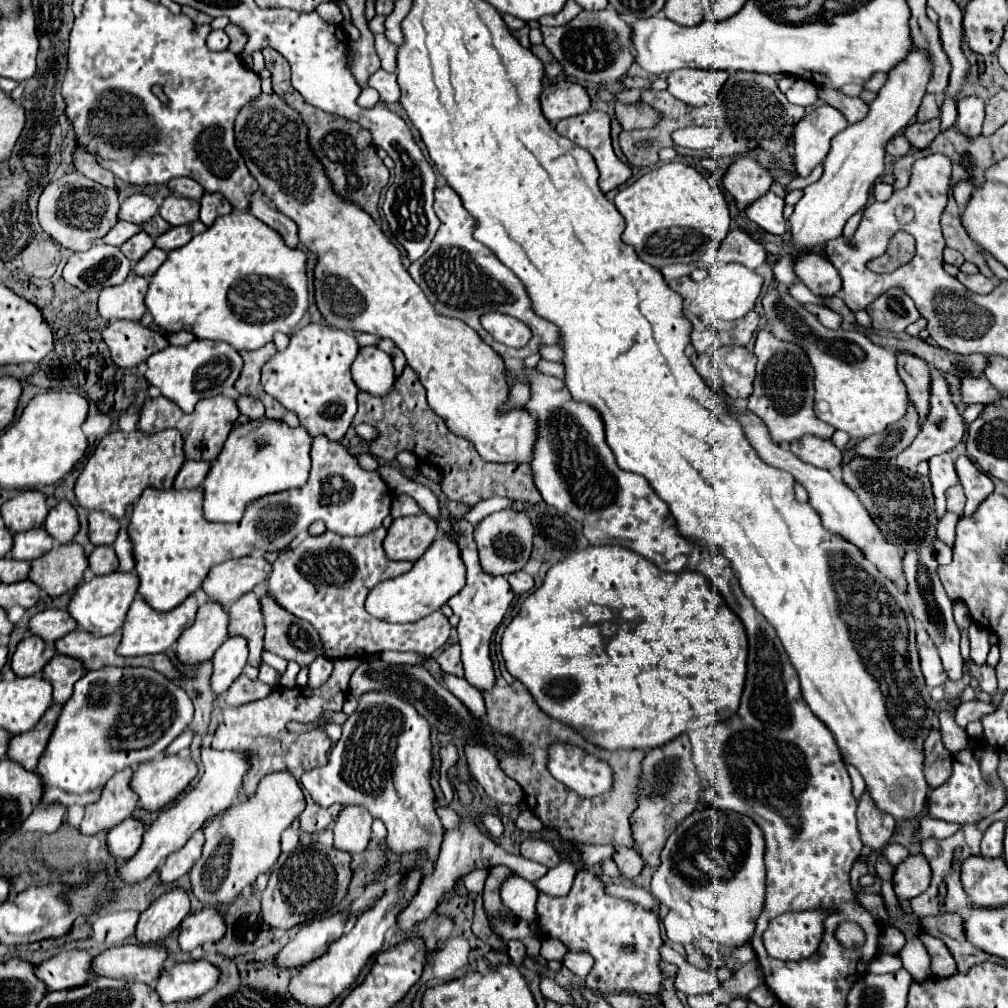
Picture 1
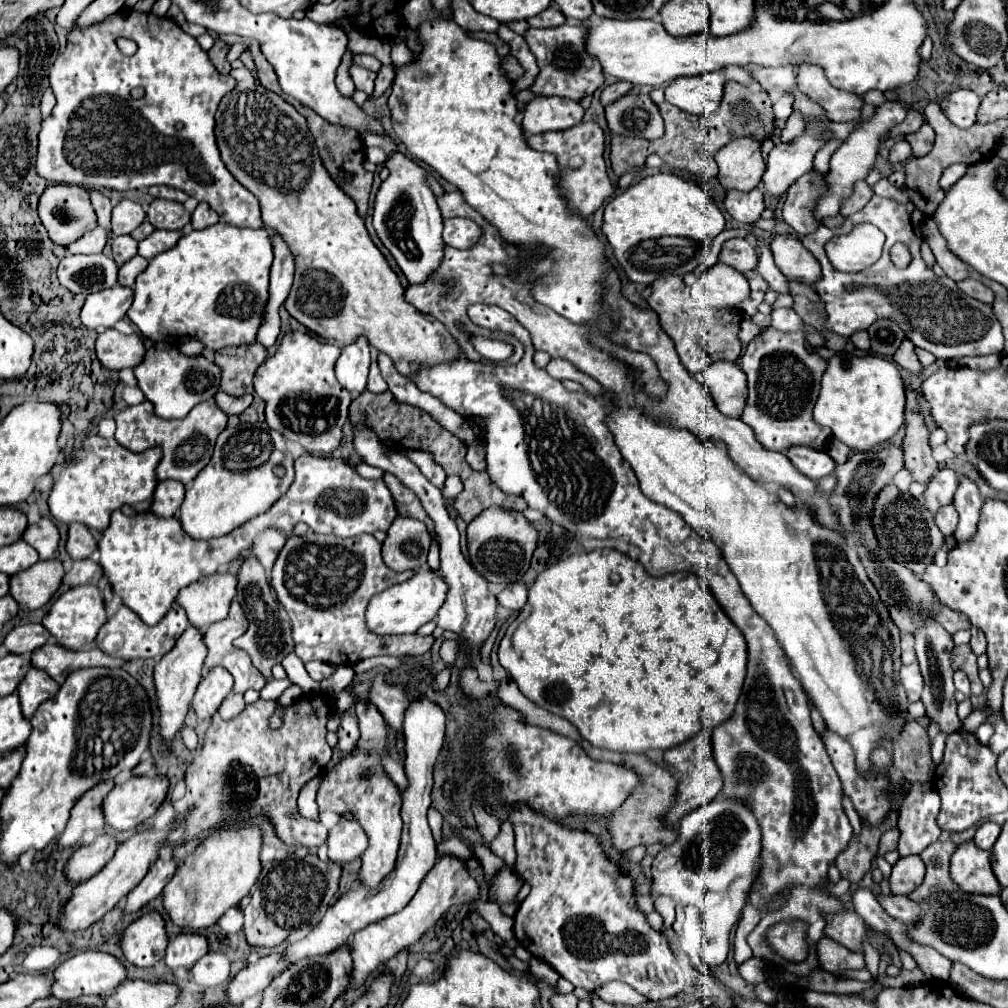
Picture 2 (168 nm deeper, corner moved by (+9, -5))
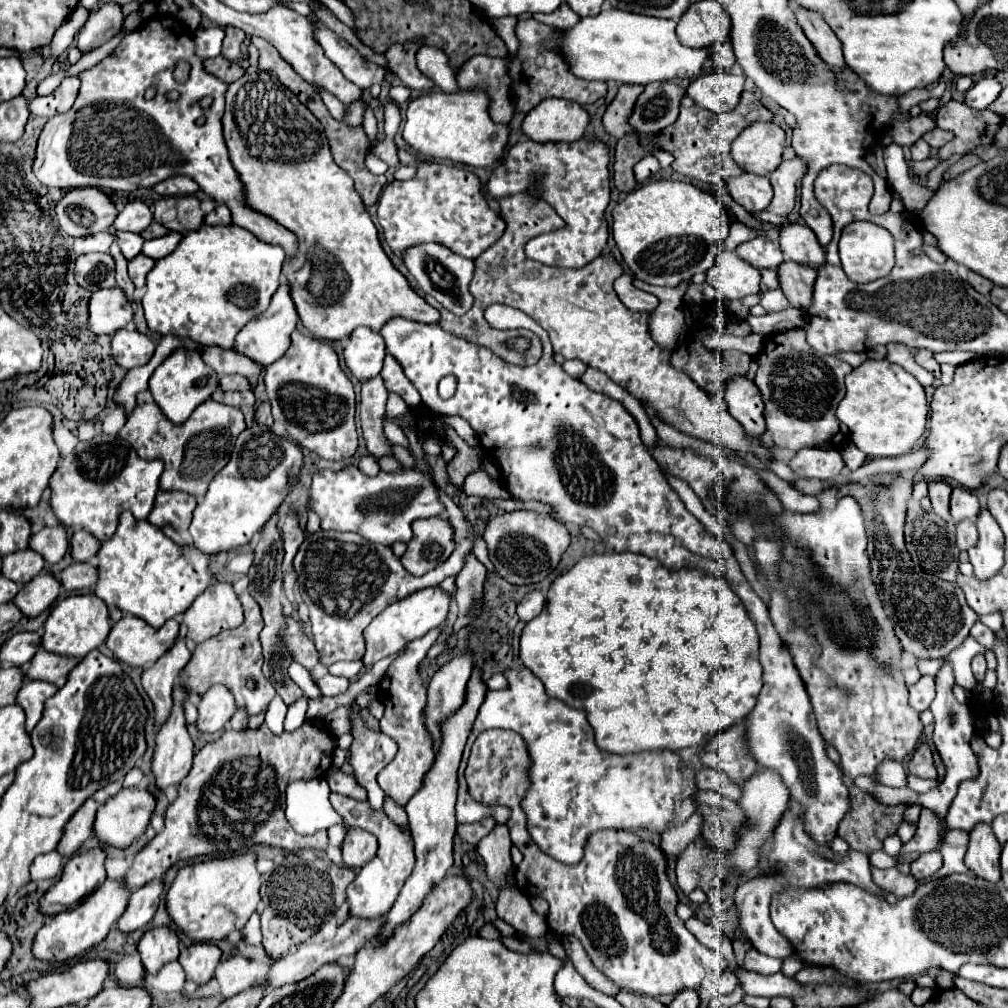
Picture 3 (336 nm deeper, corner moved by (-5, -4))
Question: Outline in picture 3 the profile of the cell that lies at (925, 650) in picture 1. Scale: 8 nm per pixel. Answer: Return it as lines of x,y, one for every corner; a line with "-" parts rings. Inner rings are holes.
922,676
908,690
910,690
910,706
914,706
914,710
922,712
922,710
930,708
930,702
934,700
934,678

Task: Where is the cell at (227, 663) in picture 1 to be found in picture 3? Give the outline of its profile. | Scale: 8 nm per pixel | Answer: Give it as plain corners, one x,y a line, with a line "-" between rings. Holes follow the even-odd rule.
224,684
212,686
198,704
198,728
202,732
218,732
228,726
228,720
238,710
234,696

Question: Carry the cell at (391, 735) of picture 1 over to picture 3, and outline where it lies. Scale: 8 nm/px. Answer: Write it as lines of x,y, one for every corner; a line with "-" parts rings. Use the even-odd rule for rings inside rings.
336,792
330,794
330,802
332,802
334,810
344,818
346,826
356,826
356,828
368,830
370,834
374,834
378,838
378,844
380,844
378,854
366,866
362,866
362,870
358,872
354,882
348,886
346,898
350,902
350,914
362,916
362,918
382,916
392,908
406,878
410,876
410,872
414,868
414,840
410,838
408,830
404,830
402,826
396,826
386,816
386,812
374,810
370,806
370,802
360,802
360,800
354,800
354,798
336,794

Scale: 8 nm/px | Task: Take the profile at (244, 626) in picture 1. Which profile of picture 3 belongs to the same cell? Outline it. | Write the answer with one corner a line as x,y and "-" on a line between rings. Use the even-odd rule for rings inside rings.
240,594
240,602
244,606
242,626
234,630
224,630
218,636
198,644
188,666
184,668
182,680
196,696
204,694
214,684
226,684
232,690
238,706
244,706
248,714
258,714
270,704
270,700
276,696
276,690
270,684
270,680
262,674
262,652
260,652
258,634
264,624
260,616
260,606
250,594

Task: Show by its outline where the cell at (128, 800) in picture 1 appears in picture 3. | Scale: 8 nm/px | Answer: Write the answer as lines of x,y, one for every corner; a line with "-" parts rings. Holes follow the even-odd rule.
114,782
98,790
94,798
88,798
80,808
74,818
70,818
70,826
66,826
66,838
58,842
58,854
70,858
76,854
76,850
92,836
94,832
94,820
96,820
96,810
102,806
108,798
112,798
118,790
122,788
122,782

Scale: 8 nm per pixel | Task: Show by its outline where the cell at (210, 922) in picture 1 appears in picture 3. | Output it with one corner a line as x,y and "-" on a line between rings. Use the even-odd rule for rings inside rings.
192,942
180,952
178,962
186,970
186,978
194,984
204,984
212,978
222,950
212,942

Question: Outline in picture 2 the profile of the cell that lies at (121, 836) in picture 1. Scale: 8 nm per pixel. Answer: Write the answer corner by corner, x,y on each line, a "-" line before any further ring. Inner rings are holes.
100,835
92,845
78,847
64,865
66,879
74,885
90,879
112,859
114,851
116,851
116,841
108,835

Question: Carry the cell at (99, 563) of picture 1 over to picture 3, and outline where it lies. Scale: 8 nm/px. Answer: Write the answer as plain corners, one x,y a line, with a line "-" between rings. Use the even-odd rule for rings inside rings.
88,562
86,564
70,564
60,574
60,582
68,592
92,588
98,582
98,568

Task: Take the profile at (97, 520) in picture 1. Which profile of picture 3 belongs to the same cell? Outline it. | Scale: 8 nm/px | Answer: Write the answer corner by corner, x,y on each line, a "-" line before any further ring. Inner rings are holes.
78,530
72,536
72,558
74,562
88,562
92,560
100,550
100,540
94,538
86,530

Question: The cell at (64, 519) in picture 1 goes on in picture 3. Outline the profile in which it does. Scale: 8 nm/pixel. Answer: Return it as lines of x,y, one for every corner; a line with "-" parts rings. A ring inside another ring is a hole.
62,524
58,526
44,526
30,538
30,548
44,556
48,564
56,564
68,552
68,534

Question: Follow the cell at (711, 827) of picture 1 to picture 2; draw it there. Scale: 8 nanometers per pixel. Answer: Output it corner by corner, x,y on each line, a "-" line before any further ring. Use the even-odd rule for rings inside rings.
718,795
710,803
694,809
680,821
680,837
676,843
664,847
652,863
652,895
670,895
680,905
696,905
702,913
702,929
706,941
704,963
708,967
718,967
728,957
728,937
734,923
740,919
742,907
746,905
748,889
756,877
754,867
762,851
762,833
756,823
756,817
748,805
736,797

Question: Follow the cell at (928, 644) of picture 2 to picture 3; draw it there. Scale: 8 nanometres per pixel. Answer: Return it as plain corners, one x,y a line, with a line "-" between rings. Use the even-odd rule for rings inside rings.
944,660
942,668
938,670
936,674
936,698
932,700
930,704
930,710
934,714
934,734
932,734
932,740
936,744
936,750
940,752
944,764
946,764
946,778
942,780
942,784
934,790
926,793
918,793
910,790
909,788
888,788
888,786
880,786
880,784
874,784
872,778
856,778
854,784
858,788
864,788
868,790
878,802
882,804
922,804
922,806
930,806
930,810
934,810
942,820
946,816
946,810
950,806
950,802
954,800
956,796
956,790
958,790
958,784
966,778
976,778
978,776
978,760
970,748
970,738
974,734
974,714
970,710
968,704
960,704
956,698
954,698
954,692
952,688
956,686
956,680
954,680
954,672
952,672
952,666
950,662

